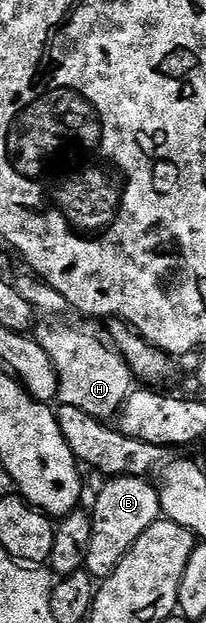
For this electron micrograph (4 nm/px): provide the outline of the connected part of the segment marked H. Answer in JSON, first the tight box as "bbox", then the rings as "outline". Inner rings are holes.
{"bbox":[34,323,134,420],"outline":[[[39,323],[35,324],[34,337],[38,345],[50,353],[50,361],[54,361],[54,369],[58,369],[57,400],[74,405],[74,409],[82,409],[82,413],[90,413],[90,417],[115,420],[134,390],[132,370],[120,352],[88,331],[67,327],[64,323]]]}

